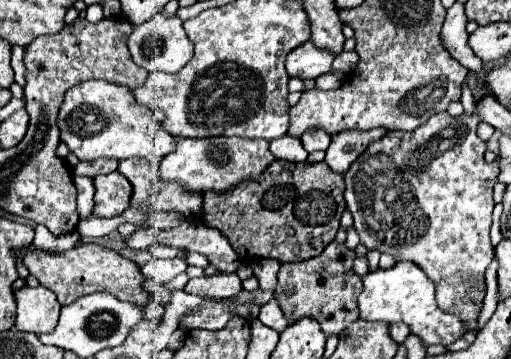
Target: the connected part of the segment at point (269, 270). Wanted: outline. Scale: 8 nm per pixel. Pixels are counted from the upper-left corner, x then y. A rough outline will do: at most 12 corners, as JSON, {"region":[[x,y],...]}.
{"region":[[273,258],[251,260],[259,286],[275,290],[281,262]]}

